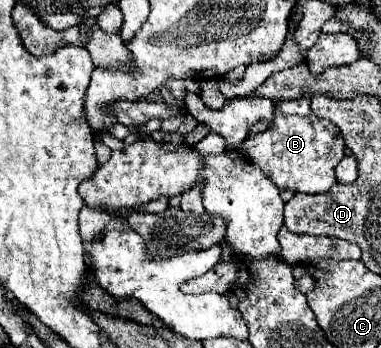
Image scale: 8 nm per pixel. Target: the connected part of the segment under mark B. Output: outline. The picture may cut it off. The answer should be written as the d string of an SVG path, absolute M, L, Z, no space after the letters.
M274 105L274 123L268 131L246 139L238 151L258 165L262 173L274 181L280 189L292 189L300 193L324 193L336 183L334 167L344 157L344 139L340 129L316 115L284 115Z

